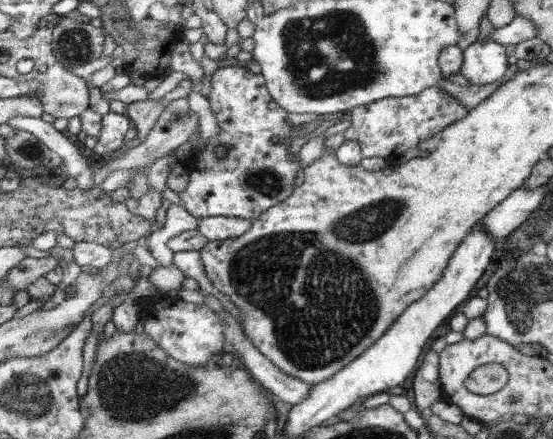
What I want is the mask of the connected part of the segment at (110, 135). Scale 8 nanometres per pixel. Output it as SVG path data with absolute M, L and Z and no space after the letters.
M108 112L102 115L101 133L96 137L94 153L106 156L115 152L115 149L119 149L123 145L125 133L133 127L131 120L125 113Z

